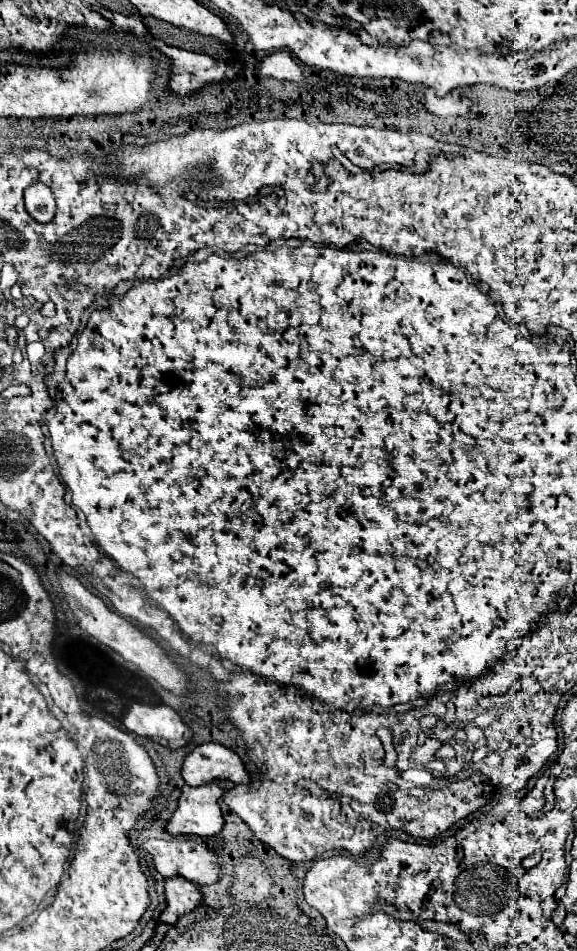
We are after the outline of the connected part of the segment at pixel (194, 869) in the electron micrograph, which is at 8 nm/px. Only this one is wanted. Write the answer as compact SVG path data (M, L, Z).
M145 839L143 851L153 857L155 869L163 877L181 875L199 885L211 885L219 879L219 859L207 845L191 839Z

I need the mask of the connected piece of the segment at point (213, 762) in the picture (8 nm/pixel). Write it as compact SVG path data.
M201 743L197 749L185 755L181 775L191 787L199 787L213 779L229 779L233 783L249 781L249 773L245 771L237 753L219 743Z

